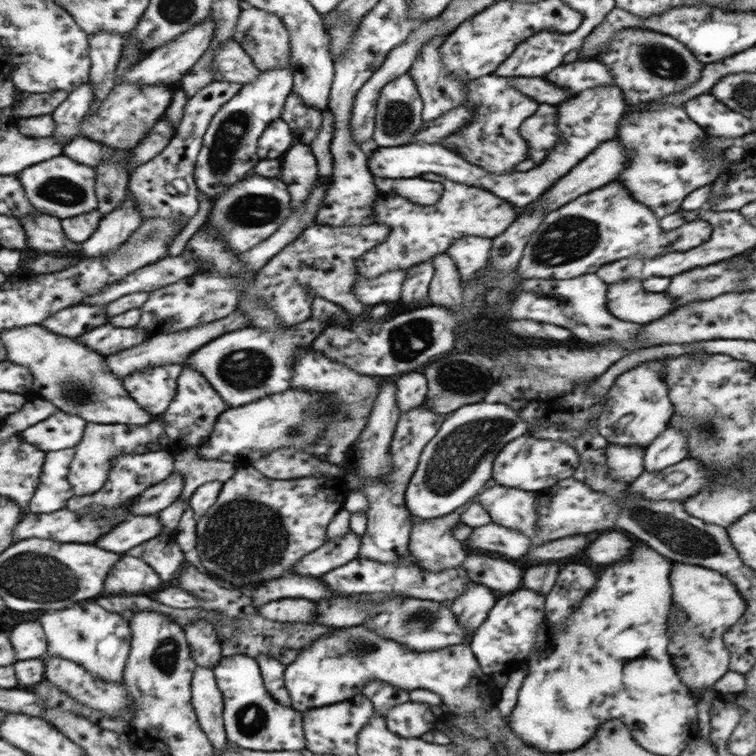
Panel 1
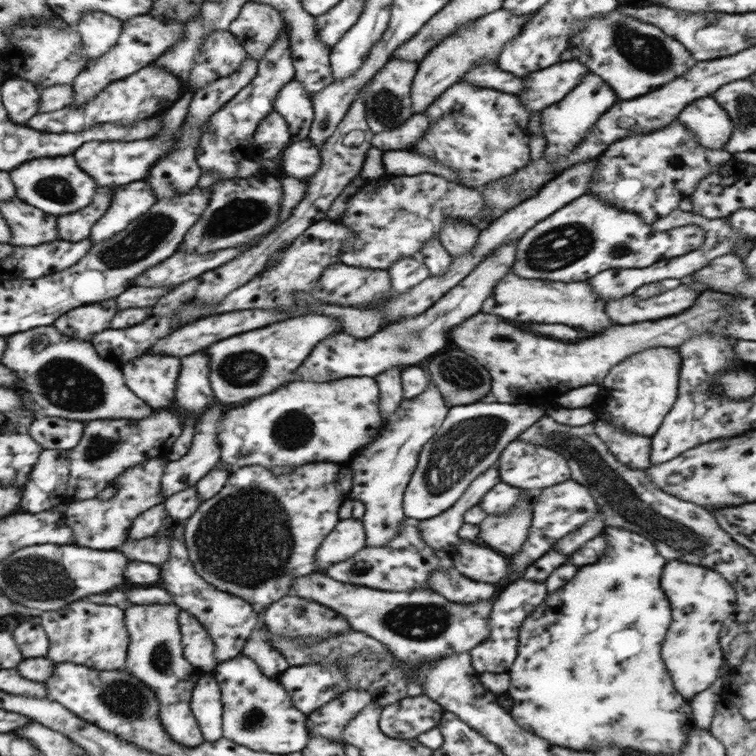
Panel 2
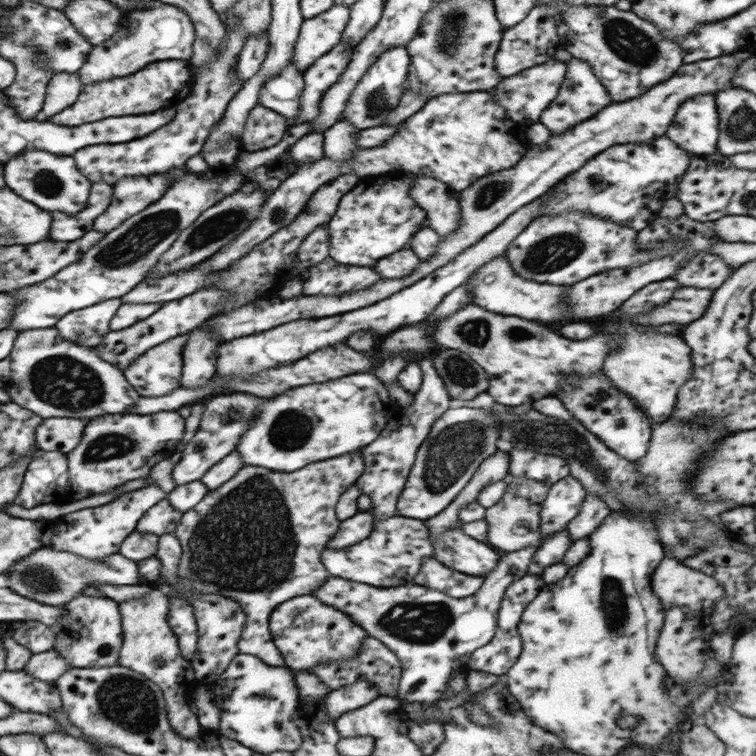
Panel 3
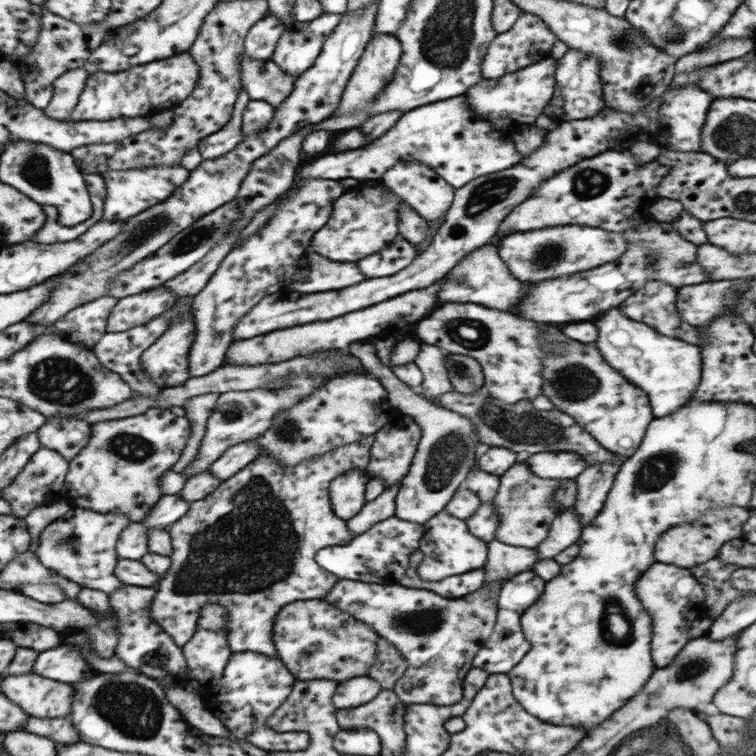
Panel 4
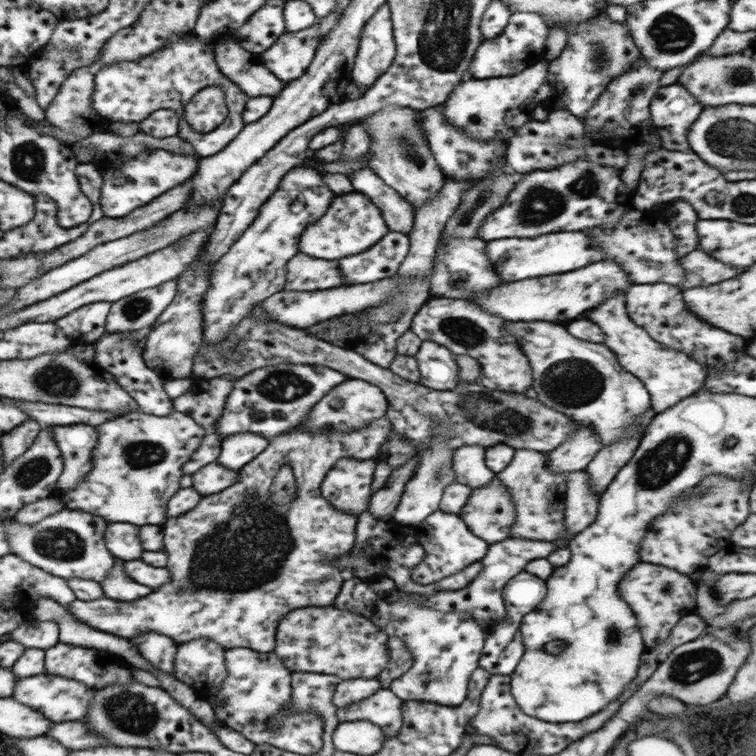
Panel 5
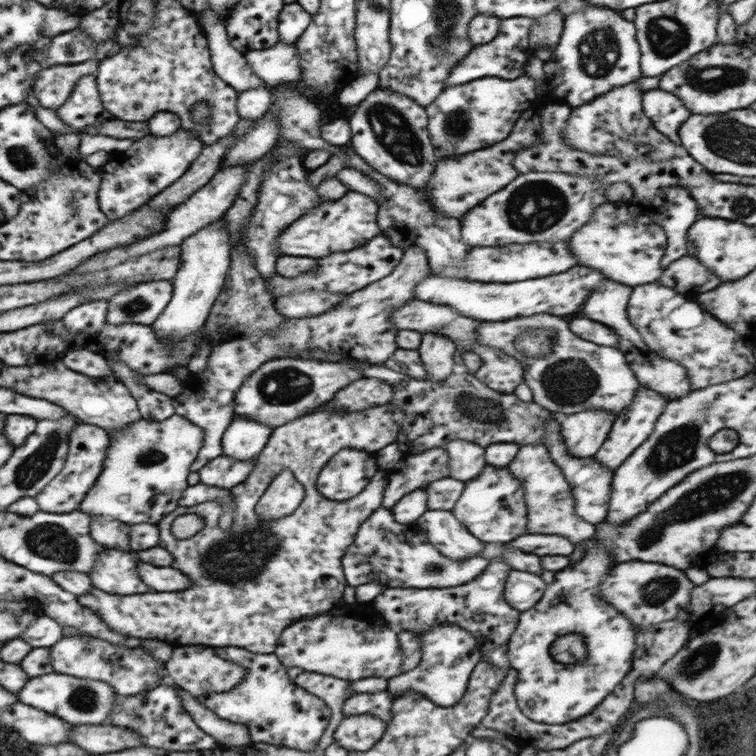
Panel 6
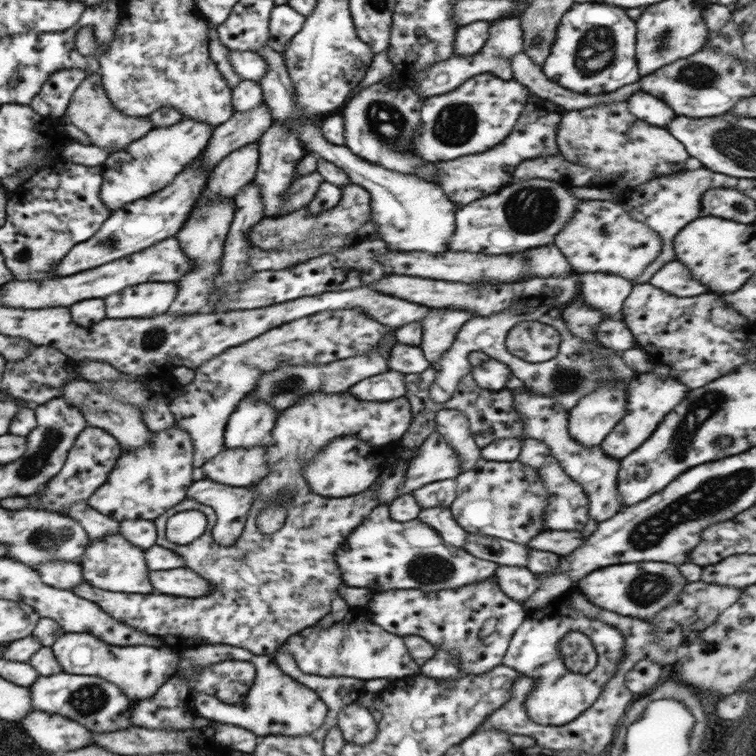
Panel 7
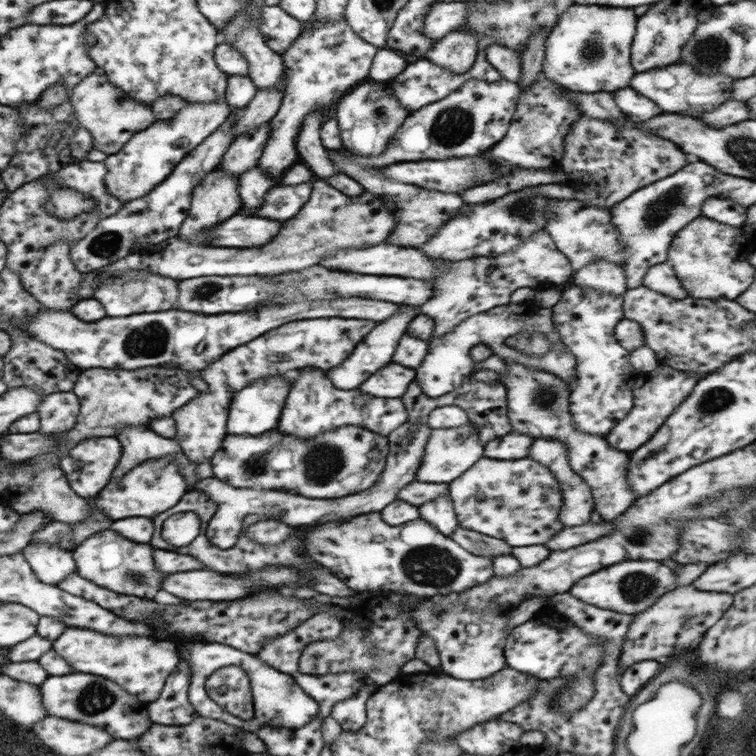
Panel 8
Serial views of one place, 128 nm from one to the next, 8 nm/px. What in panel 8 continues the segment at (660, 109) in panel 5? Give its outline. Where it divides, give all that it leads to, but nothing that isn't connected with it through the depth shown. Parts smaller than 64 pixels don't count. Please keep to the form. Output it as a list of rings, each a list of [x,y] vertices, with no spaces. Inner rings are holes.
[[[624,88],[624,90],[618,90],[613,94],[616,96],[618,108],[632,122],[648,122],[648,120],[652,120],[652,118],[662,114],[662,110],[650,98],[638,94],[632,88]]]

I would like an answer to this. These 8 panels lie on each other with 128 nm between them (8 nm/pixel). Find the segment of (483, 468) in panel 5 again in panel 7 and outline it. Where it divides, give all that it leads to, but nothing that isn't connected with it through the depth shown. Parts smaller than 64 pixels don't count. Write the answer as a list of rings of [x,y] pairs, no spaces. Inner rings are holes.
[[[446,408],[436,412],[434,418],[436,429],[442,433],[450,448],[456,450],[460,458],[460,473],[470,470],[481,457],[481,448],[475,443],[474,436],[470,432],[470,420],[454,408]]]

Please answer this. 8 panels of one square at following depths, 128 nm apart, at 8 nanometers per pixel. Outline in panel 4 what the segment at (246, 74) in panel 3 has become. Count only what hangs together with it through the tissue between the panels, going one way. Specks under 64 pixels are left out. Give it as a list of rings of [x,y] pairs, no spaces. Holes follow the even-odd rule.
[[[267,13],[260,21],[255,22],[244,39],[245,56],[252,61],[271,60],[284,31],[282,22]]]

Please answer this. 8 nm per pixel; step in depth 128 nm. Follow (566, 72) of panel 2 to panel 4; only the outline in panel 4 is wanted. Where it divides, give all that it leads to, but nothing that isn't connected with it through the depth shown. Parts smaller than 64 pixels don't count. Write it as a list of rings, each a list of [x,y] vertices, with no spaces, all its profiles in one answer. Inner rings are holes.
[[[551,57],[522,67],[516,72],[511,72],[496,80],[483,79],[482,83],[476,84],[463,94],[468,98],[466,103],[470,105],[472,111],[506,131],[535,124],[536,118],[543,113],[544,107],[555,94],[556,80],[554,72],[556,72],[557,62],[558,60]]]

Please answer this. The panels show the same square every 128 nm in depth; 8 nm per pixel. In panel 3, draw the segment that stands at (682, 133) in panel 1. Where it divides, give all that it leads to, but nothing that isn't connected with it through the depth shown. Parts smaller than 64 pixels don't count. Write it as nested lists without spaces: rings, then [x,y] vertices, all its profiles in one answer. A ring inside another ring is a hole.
[[[666,134],[645,143],[611,146],[568,174],[554,188],[554,194],[548,196],[550,202],[542,200],[546,208],[538,216],[584,211],[642,230],[660,216],[664,202],[676,196],[678,184],[694,158],[694,154],[681,150]]]

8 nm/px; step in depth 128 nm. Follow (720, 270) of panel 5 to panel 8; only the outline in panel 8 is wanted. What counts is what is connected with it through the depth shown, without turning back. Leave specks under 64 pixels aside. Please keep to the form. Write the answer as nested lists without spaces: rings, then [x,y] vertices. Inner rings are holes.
[[[668,262],[651,266],[644,276],[642,284],[659,292],[660,295],[675,300],[689,297],[688,291],[682,287],[680,279],[676,277],[674,267]]]

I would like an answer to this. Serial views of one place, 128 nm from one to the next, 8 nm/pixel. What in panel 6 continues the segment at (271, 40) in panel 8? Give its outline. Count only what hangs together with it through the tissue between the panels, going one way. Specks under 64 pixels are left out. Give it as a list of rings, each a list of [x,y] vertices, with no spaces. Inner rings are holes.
[[[298,3],[285,4],[279,17],[279,40],[285,44],[295,44],[312,22],[312,15]]]

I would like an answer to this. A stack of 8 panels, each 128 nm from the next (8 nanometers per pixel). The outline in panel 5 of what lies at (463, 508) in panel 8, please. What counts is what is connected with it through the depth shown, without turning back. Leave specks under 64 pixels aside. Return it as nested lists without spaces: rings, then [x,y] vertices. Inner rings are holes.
[[[497,477],[486,486],[472,489],[460,518],[468,529],[489,545],[509,538],[515,511],[508,488]]]

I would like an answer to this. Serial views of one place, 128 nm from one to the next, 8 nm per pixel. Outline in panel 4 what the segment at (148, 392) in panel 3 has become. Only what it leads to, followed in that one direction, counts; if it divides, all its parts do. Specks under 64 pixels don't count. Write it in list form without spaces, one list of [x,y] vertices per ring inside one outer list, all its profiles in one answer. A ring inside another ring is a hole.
[[[192,316],[184,318],[180,324],[172,322],[168,330],[154,342],[150,352],[142,356],[142,368],[146,368],[146,376],[158,388],[178,386],[188,380],[190,374],[186,358],[194,336]]]

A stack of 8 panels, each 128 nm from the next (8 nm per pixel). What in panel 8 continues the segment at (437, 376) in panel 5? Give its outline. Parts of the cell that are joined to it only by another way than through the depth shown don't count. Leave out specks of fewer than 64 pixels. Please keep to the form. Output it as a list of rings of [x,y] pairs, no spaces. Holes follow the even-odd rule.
[[[545,230],[536,232],[504,254],[474,256],[453,262],[452,270],[454,272],[444,274],[434,281],[433,296],[421,306],[422,313],[434,320],[429,340],[452,332],[454,326],[470,316],[510,303],[511,295],[518,288],[528,286],[537,289],[543,285],[560,285],[573,276],[575,271],[568,257],[556,248],[552,237]]]

